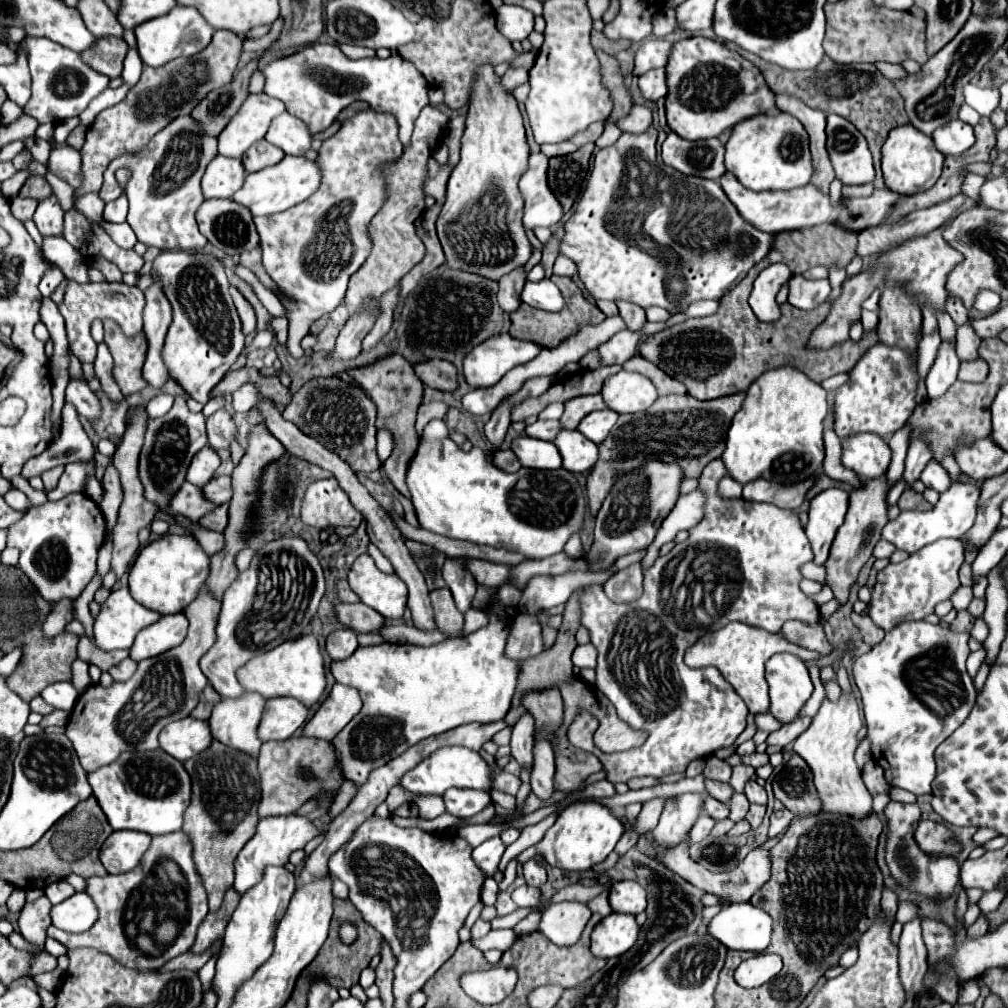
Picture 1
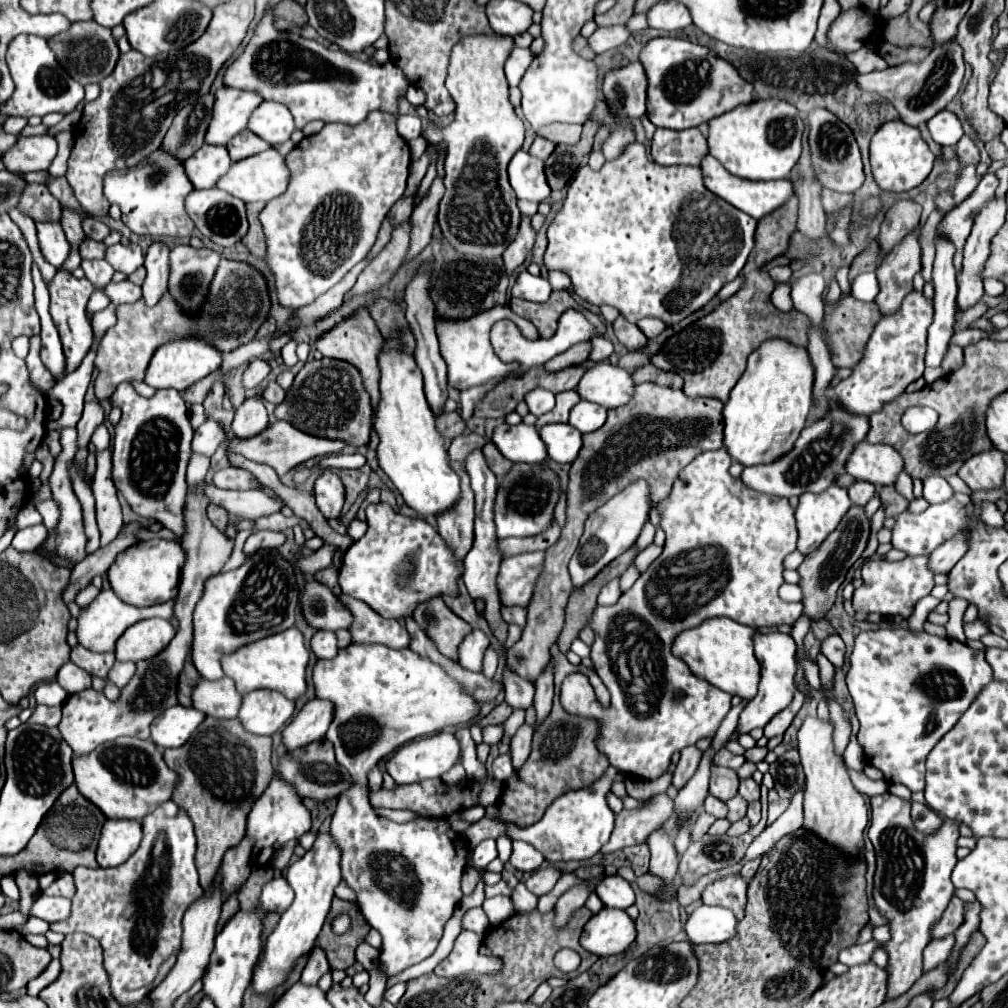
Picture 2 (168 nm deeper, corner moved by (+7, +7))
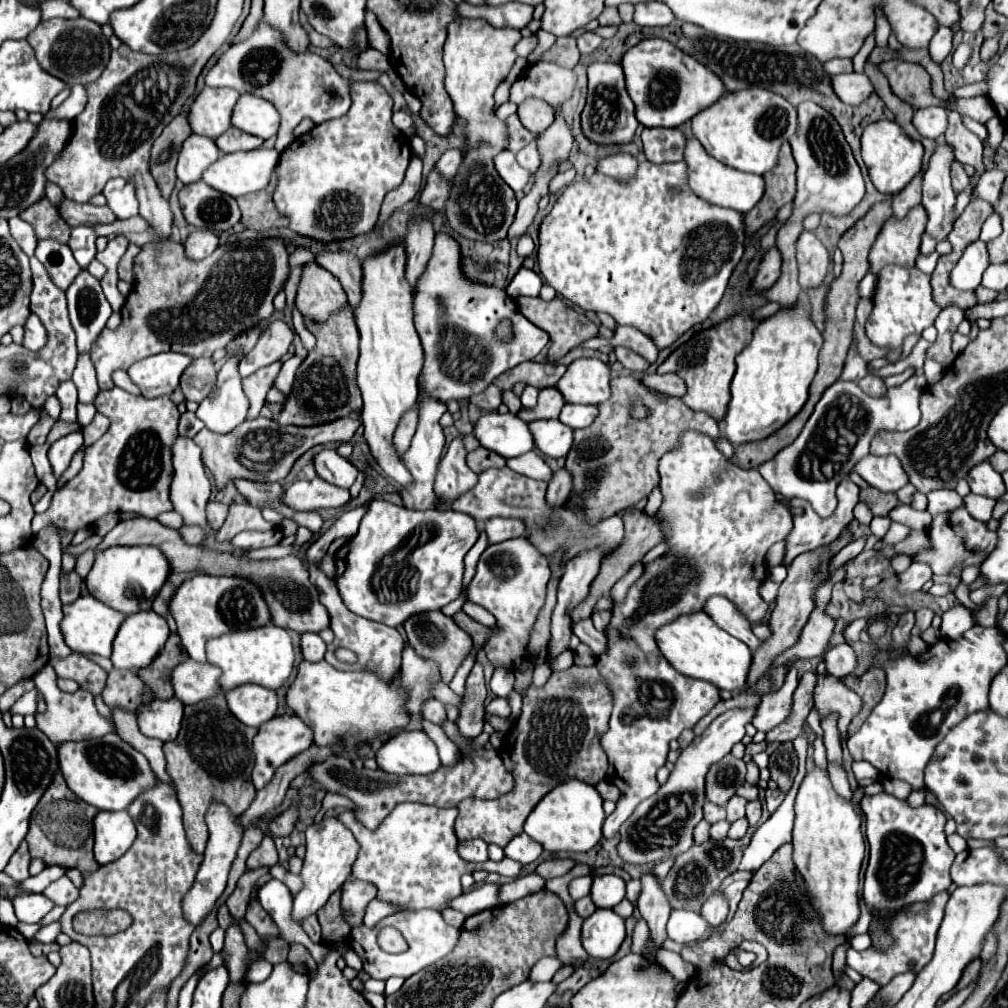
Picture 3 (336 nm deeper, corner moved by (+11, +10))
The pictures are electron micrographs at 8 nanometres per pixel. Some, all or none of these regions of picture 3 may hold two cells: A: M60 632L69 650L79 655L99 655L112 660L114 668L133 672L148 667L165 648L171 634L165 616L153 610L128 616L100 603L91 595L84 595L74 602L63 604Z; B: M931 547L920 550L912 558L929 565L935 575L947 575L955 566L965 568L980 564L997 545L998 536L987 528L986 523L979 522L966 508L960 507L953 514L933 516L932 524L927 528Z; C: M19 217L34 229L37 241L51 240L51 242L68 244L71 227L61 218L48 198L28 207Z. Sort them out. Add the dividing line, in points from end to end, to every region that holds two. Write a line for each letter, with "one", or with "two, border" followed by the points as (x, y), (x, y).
A: two, border (126, 616), (113, 638), (110, 657)
B: one
C: one

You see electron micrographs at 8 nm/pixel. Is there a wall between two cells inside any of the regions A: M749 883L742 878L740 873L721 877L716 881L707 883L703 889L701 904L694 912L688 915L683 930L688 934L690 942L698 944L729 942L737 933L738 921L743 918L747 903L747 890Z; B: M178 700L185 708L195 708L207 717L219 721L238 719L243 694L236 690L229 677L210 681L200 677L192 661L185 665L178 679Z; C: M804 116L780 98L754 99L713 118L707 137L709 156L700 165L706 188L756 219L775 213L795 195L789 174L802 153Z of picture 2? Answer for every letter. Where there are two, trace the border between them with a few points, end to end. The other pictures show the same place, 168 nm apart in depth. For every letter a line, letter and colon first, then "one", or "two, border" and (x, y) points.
A: two, border (701, 903), (728, 907), (739, 919)
B: two, border (201, 678), (192, 691), (193, 706)
C: two, border (709, 155), (732, 174), (745, 179), (788, 179)

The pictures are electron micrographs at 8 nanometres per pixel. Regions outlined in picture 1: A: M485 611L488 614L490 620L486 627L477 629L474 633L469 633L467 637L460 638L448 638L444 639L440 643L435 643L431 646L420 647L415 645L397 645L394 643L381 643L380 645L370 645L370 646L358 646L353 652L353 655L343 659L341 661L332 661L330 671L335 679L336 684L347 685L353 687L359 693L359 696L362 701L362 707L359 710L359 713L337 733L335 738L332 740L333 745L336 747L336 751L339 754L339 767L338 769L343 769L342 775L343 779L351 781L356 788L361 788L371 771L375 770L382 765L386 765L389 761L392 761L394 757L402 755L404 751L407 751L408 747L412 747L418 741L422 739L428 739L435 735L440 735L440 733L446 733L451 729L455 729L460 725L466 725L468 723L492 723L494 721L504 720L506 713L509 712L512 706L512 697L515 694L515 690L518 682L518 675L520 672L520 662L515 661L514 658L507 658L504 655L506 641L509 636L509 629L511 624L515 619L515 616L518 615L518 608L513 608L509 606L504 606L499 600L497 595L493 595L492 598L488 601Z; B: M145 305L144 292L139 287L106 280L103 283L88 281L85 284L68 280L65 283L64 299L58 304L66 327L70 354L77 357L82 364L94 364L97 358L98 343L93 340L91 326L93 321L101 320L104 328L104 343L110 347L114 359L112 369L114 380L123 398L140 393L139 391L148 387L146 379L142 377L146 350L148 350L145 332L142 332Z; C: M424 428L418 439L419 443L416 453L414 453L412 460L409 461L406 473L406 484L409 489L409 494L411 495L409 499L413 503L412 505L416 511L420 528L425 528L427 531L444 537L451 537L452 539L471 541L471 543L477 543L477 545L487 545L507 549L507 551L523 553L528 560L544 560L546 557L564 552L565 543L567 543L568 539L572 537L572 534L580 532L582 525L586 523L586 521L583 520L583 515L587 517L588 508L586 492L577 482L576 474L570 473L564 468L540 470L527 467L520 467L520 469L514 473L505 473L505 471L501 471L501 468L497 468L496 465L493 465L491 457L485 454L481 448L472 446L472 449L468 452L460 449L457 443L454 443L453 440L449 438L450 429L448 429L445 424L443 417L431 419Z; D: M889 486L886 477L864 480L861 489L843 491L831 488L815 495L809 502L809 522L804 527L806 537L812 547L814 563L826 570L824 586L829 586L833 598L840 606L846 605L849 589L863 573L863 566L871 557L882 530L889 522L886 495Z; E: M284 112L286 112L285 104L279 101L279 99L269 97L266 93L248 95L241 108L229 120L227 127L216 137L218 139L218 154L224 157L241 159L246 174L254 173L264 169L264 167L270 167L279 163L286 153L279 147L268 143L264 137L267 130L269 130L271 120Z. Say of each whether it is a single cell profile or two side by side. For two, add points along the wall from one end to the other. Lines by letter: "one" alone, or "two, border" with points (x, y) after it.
A: one
B: two, border (101, 321), (104, 319), (114, 320), (120, 329), (129, 336), (142, 332)
C: one
D: two, border (850, 492), (844, 519), (835, 533), (824, 565)
E: two, border (264, 138), (257, 140), (241, 158)

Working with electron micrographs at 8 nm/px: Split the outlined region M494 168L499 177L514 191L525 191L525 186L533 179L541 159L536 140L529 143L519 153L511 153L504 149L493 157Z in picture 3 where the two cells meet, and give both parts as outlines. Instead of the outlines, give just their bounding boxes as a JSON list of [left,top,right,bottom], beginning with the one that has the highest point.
[[515,140,541,174],[493,149,533,191]]

